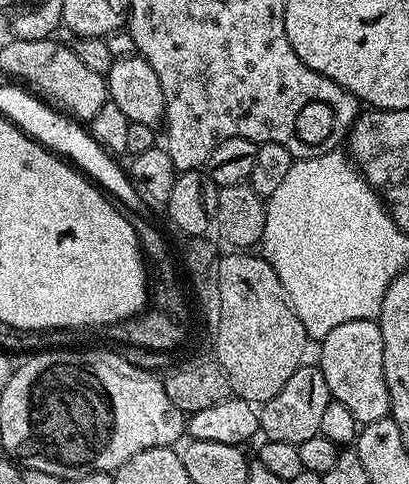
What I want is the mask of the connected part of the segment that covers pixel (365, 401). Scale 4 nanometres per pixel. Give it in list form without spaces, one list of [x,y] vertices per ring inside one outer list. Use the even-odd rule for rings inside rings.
[[[367,318],[366,320],[346,320],[346,324],[338,324],[324,338],[319,339],[322,346],[322,358],[319,364],[322,376],[326,376],[328,391],[333,399],[342,404],[354,416],[358,424],[382,420],[390,414],[390,392],[386,388],[386,372],[382,364],[382,332],[379,321]]]

